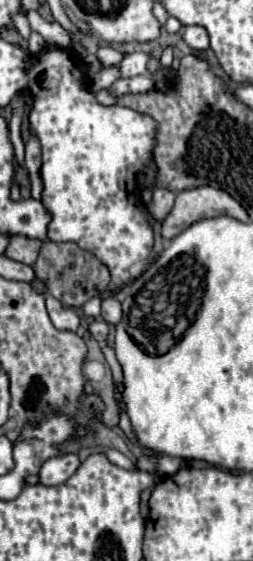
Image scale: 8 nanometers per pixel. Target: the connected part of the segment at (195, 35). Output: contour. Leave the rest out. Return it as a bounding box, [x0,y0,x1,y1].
[184,25,208,51]

